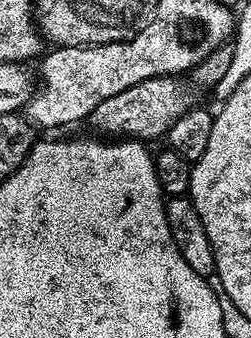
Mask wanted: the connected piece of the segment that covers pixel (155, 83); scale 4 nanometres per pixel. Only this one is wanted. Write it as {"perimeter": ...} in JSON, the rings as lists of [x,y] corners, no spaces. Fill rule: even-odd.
{"perimeter":[[[160,75],[154,79],[139,81],[139,85],[131,85],[131,89],[123,89],[123,93],[107,97],[107,101],[99,101],[99,105],[95,105],[95,109],[89,114],[87,123],[101,137],[124,137],[129,141],[164,140],[171,125],[175,125],[175,121],[179,121],[183,113],[198,106],[196,90],[198,88],[181,75]]]}

